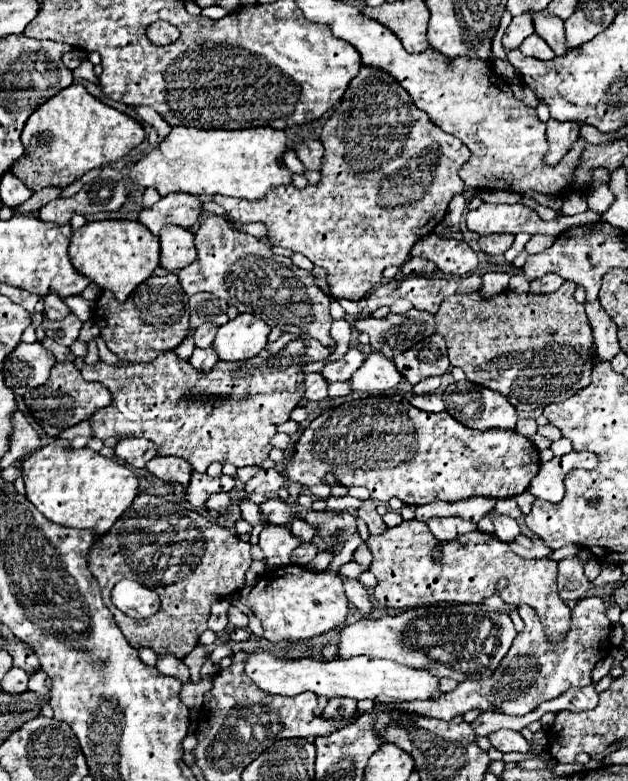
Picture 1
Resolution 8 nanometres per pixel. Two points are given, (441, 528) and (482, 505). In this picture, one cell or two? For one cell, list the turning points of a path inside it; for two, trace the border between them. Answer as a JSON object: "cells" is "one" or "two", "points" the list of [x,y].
{"cells":"two","points":[[427,523],[429,519],[437,517],[458,517],[461,519],[466,519],[467,521],[476,524]]}

